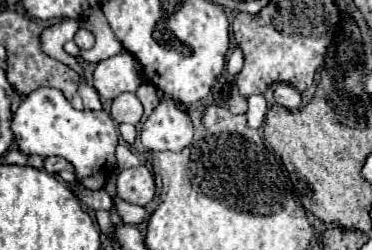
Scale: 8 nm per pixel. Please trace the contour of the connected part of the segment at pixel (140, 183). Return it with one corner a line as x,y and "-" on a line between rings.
147,166
127,168
117,176
117,194
137,206
147,206
155,198
155,178

